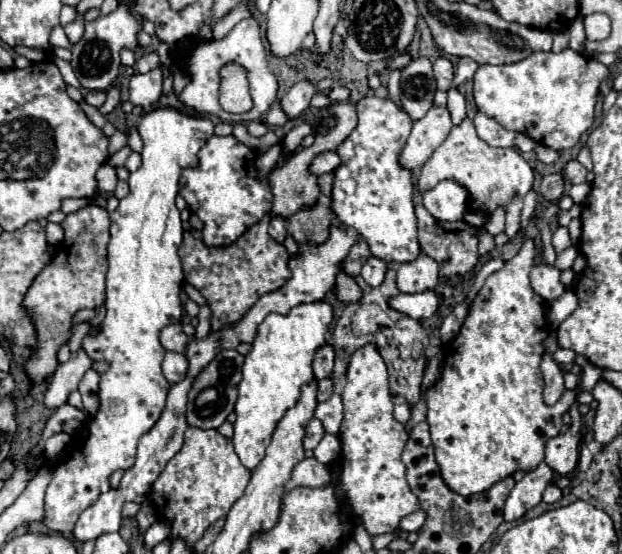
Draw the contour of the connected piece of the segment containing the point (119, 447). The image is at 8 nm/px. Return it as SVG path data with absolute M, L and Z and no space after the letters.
M157 108L143 116L137 128L143 140L143 164L137 172L129 176L129 194L119 200L111 218L111 240L109 240L109 272L107 272L107 314L101 322L101 330L97 336L83 338L83 350L93 360L107 360L111 368L101 374L99 382L99 398L101 406L93 420L75 436L69 450L67 460L61 460L53 470L53 480L45 494L45 524L49 530L59 534L69 534L79 518L79 514L91 506L97 496L109 490L109 476L123 468L131 468L135 462L135 446L139 438L151 430L151 426L159 420L171 384L161 374L163 362L163 346L159 344L161 328L179 322L183 314L183 306L179 300L179 292L183 286L183 270L181 260L177 256L177 248L181 244L183 226L179 218L179 210L175 206L177 196L177 180L183 168L197 164L197 150L213 136L213 122L205 118L185 116L173 108Z

